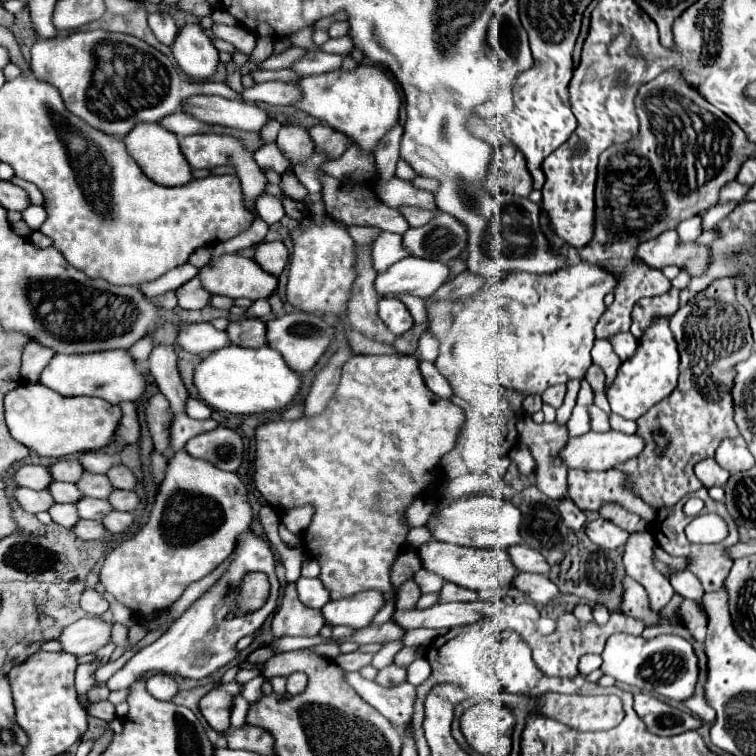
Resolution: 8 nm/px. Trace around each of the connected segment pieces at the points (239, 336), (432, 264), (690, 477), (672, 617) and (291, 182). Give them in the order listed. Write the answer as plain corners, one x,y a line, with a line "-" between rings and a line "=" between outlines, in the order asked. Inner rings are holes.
241,317
227,327
229,343
239,347
263,347
265,345
265,323
255,317
=
405,257
377,275
375,291
379,297
385,297
389,293
407,293
425,299
433,295
439,285
447,281
447,277
449,267
445,263
=
731,279
715,281
715,285
709,285
703,293
693,295
683,307
679,307
677,313
671,317
671,331
675,333
675,341
679,345
679,355
681,355
679,385
675,387
675,393
671,393
671,397
665,397
659,405
651,407
643,417
637,419
635,435
639,435
645,441
643,451
637,457
615,467
625,473
627,489
631,489
637,497
641,497
655,511
659,511
663,507
671,509
681,497
699,491
703,485
697,481
697,477
693,473
693,465
701,459
713,457
715,449
719,447
719,443
725,437
739,435
739,429
733,419
733,411
729,411
729,409
733,409
731,389
733,389
733,379
735,379
735,365
739,361
745,361
751,355
751,347
753,347
749,319
747,319
745,309
735,299
735,287
733,287
-
657,431
667,437
669,445
665,449
659,449
653,439
653,435
=
675,593
673,599
659,611
659,619
643,631
643,637
655,637
659,633
677,633
677,635
691,639
681,615
679,615
681,601
683,601
683,597
679,593
=
283,175
281,177
281,189
285,191
285,195
289,195
291,199
295,199
295,201
299,201
299,203
303,203
303,205
309,205
309,201
307,201
307,197
309,197
309,193
307,193
307,189
295,179
295,175

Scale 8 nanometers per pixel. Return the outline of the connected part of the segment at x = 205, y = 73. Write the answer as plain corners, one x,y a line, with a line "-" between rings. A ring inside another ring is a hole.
185,25
171,49
183,73
193,81
207,81
211,75
215,75
215,61
219,61
219,53
211,39
203,33
201,25

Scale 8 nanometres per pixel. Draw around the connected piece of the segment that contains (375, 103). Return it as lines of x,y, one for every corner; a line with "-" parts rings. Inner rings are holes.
359,65
353,71
337,71
339,73
303,77
299,81
301,99
295,101
293,107
347,135
363,153
375,153
375,147
385,137
385,133
399,123
401,99
397,87
389,73
377,65

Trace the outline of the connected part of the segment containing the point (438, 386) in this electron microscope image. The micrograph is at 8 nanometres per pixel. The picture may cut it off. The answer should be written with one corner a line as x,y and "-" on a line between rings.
421,361
419,369
421,369
421,375
423,375
423,379
425,379
425,385
427,385
437,397
441,397
441,399
449,399
449,397
451,397
451,385
449,385
447,379
435,369
433,363

